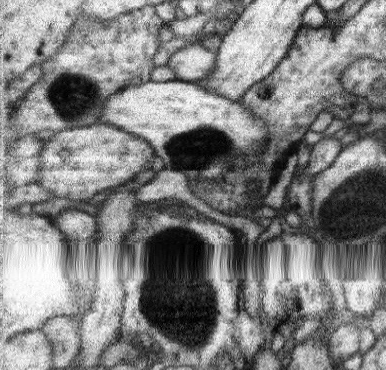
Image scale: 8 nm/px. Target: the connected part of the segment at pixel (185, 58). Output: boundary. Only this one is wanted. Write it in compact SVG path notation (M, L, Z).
M196 43L181 49L171 59L169 65L178 73L179 80L200 82L204 80L219 63L219 53Z

